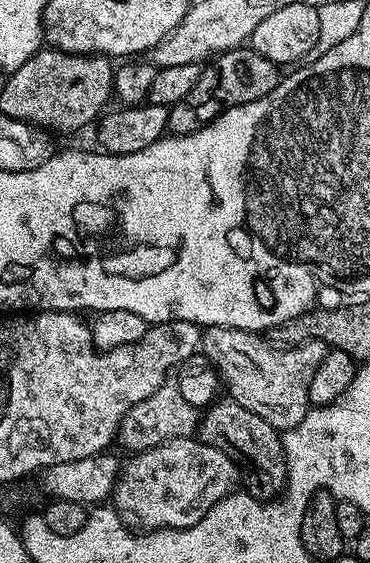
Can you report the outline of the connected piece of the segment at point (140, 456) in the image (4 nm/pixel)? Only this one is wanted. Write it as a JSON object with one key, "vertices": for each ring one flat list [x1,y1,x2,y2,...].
{"vertices":[[192,436,167,440,150,450,135,453,129,460,132,461,120,469,110,500,117,512,129,521,137,520,144,530,194,526,210,514,215,504,238,488,236,463,222,454,222,450]]}

